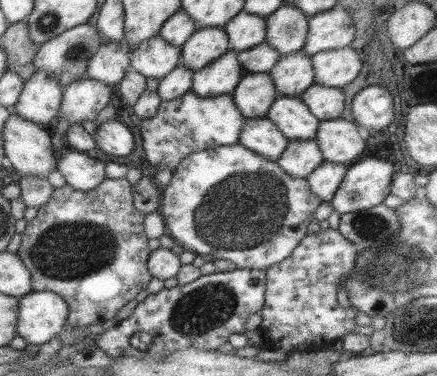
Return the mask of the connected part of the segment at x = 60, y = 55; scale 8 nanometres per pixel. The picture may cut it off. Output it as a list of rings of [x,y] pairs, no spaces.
[[[88,23],[70,28],[40,45],[34,60],[36,70],[48,72],[51,78],[55,78],[59,84],[66,87],[71,82],[86,77],[89,59],[98,51],[100,46],[101,38],[97,28]]]

